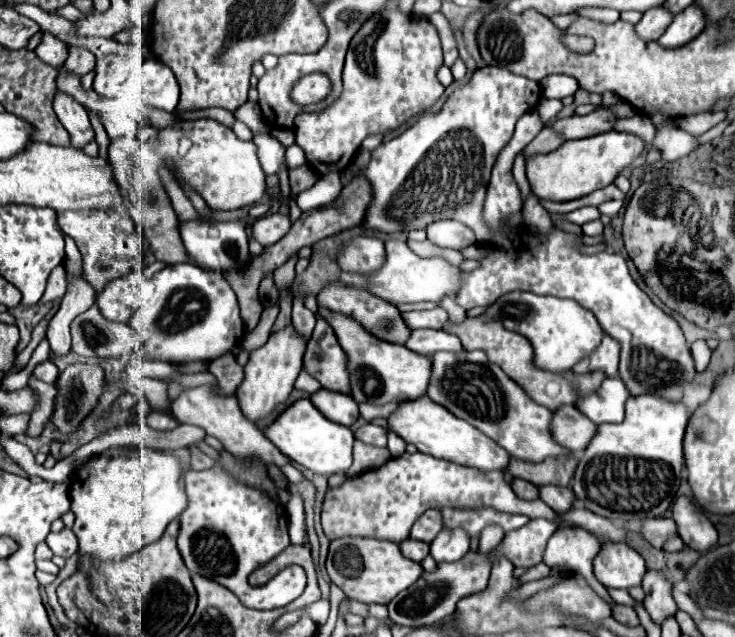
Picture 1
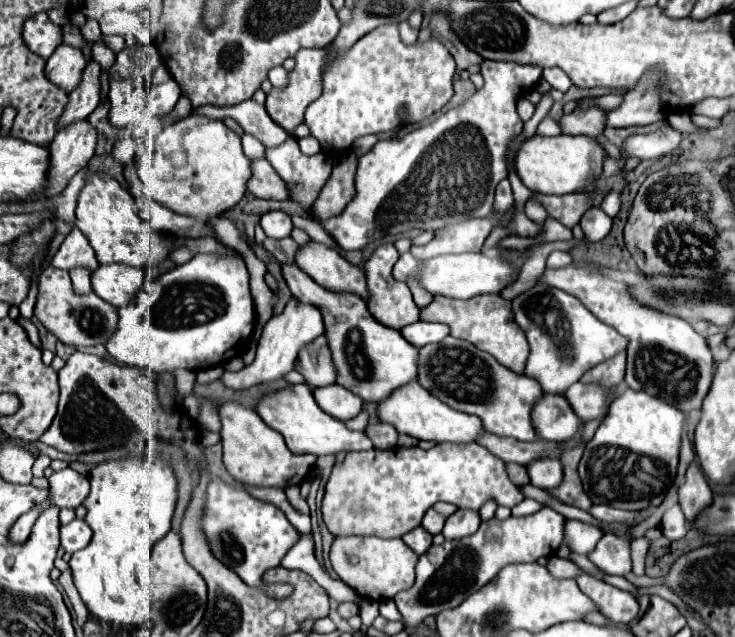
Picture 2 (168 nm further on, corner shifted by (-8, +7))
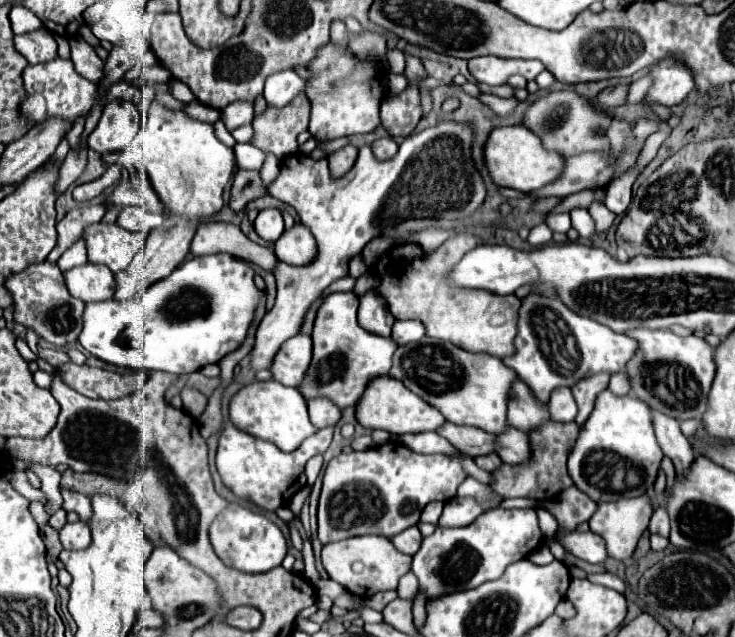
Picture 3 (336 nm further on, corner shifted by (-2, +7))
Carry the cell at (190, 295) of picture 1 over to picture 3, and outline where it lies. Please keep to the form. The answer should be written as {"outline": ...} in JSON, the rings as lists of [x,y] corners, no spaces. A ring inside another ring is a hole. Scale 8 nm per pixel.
{"outline":[[[230,254],[196,256],[182,262],[168,278],[152,284],[144,294],[134,296],[134,300],[86,302],[82,314],[84,326],[78,342],[92,356],[114,366],[144,372],[164,370],[172,374],[190,374],[206,364],[220,362],[226,354],[242,346],[254,322],[256,308],[262,296],[264,292],[258,290],[254,284],[254,270],[250,262],[238,260]]]}

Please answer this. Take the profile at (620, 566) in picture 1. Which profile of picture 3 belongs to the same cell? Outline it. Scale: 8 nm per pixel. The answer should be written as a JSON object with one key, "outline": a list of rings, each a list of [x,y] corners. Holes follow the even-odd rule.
{"outline":[[[578,530],[566,532],[560,536],[560,544],[564,546],[566,552],[590,564],[602,564],[608,558],[604,540],[594,532],[578,532]]]}

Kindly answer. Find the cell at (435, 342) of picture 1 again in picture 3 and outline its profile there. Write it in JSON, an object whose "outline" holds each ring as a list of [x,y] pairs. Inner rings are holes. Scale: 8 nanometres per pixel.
{"outline":[[[396,320],[392,326],[392,340],[400,346],[420,340],[424,334],[426,332],[418,320]]]}

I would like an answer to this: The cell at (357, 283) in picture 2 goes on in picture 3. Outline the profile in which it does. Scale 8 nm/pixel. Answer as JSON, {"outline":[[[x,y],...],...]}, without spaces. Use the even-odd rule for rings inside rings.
{"outline":[[[296,222],[290,230],[284,230],[284,234],[274,242],[274,252],[280,262],[302,266],[314,260],[316,240],[306,226]]]}

